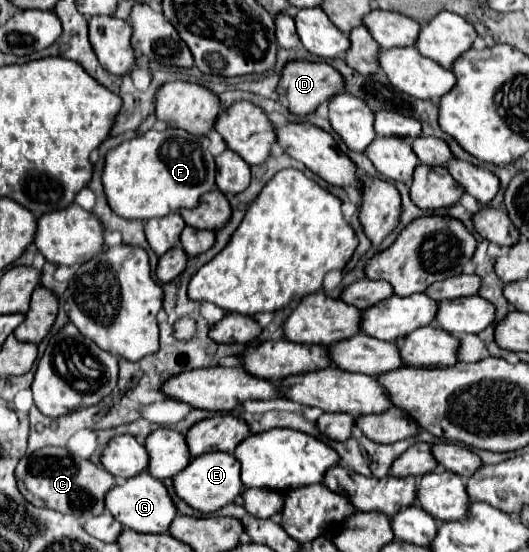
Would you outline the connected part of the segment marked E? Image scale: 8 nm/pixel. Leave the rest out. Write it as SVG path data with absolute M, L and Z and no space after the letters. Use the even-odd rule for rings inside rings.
M227 452L201 454L201 456L193 458L187 464L187 468L183 468L179 474L173 476L173 490L193 510L197 510L201 514L211 514L215 510L223 508L225 504L233 502L241 494L243 484L239 478L239 462Z

